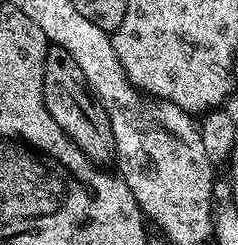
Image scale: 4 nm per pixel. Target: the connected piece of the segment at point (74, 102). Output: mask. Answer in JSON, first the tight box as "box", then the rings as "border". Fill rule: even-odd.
{"box":[43,46,116,165],"border":[[[50,46],[45,62],[43,97],[47,105],[47,113],[51,113],[51,117],[55,117],[55,125],[59,125],[59,129],[63,129],[63,133],[67,133],[70,141],[92,163],[109,165],[116,160],[115,133],[111,129],[111,121],[101,104],[97,102],[96,95],[89,88],[87,77],[83,77],[83,69],[79,69],[75,57],[71,57],[71,53],[67,53],[67,49]]]}

